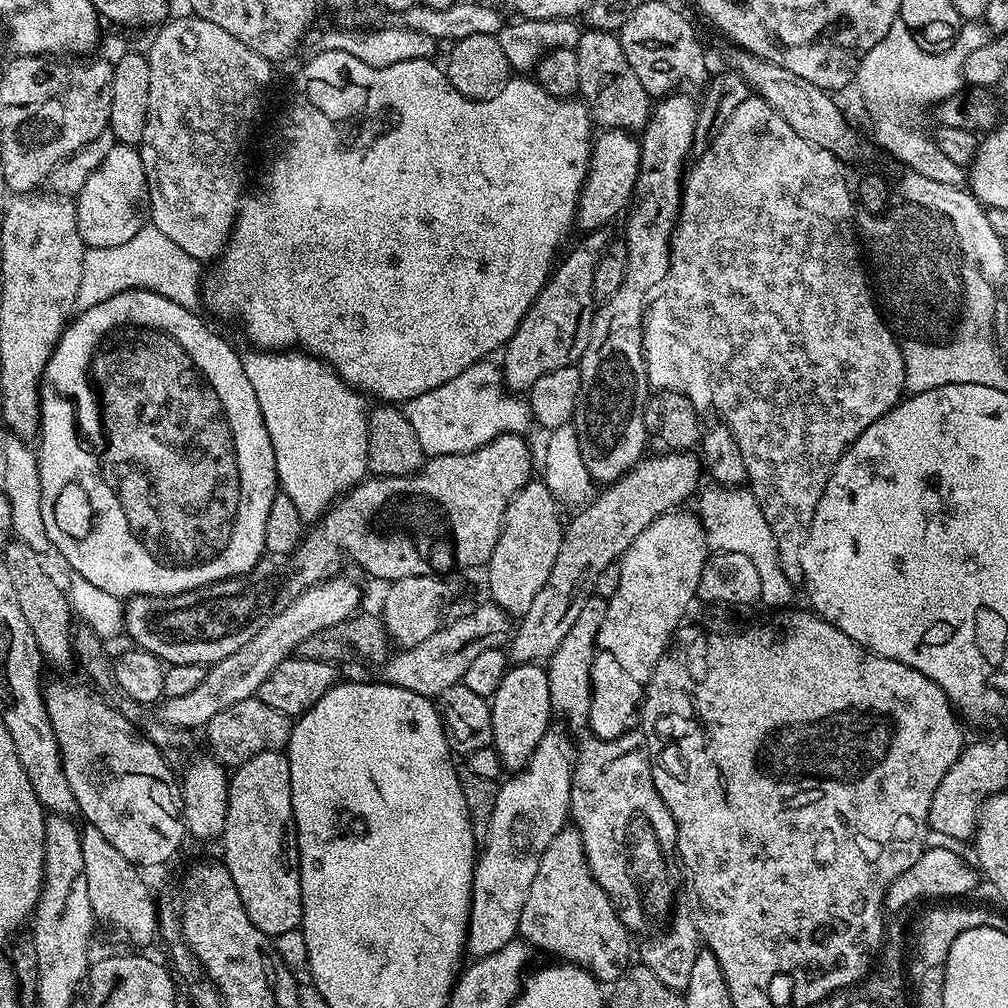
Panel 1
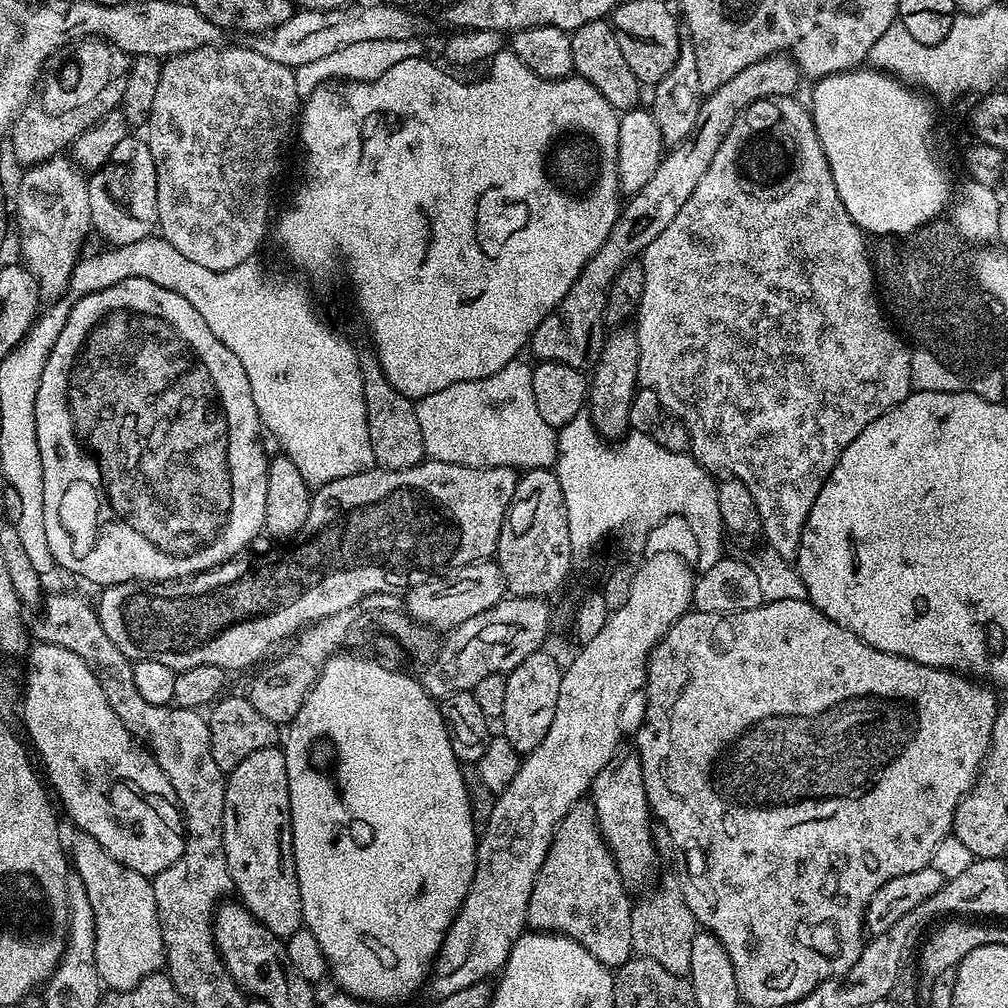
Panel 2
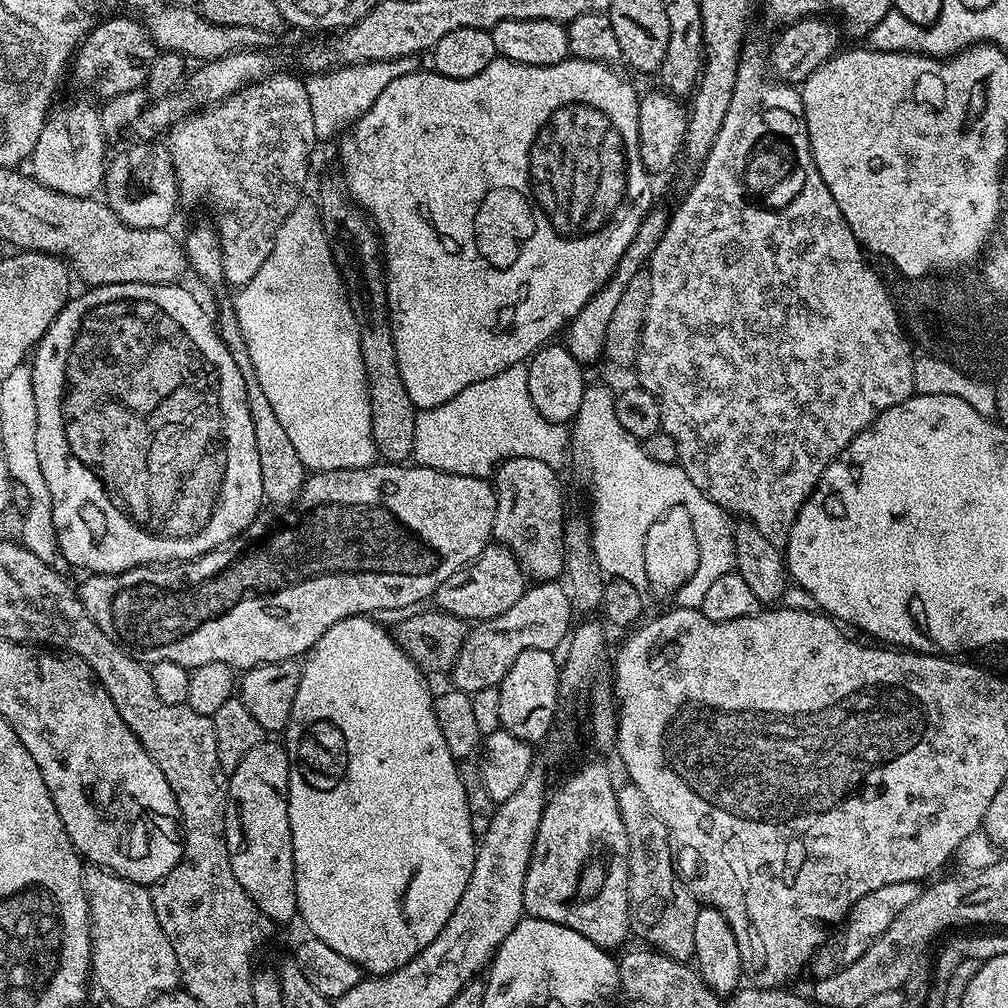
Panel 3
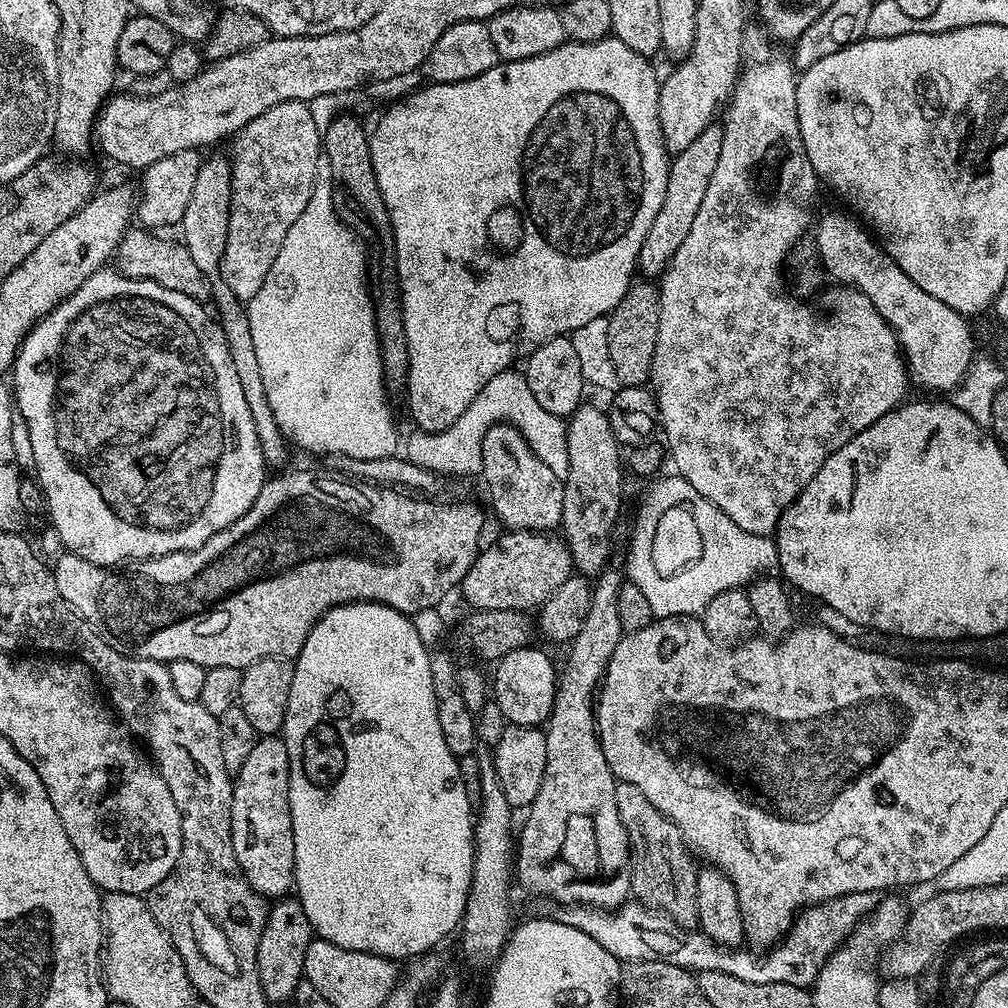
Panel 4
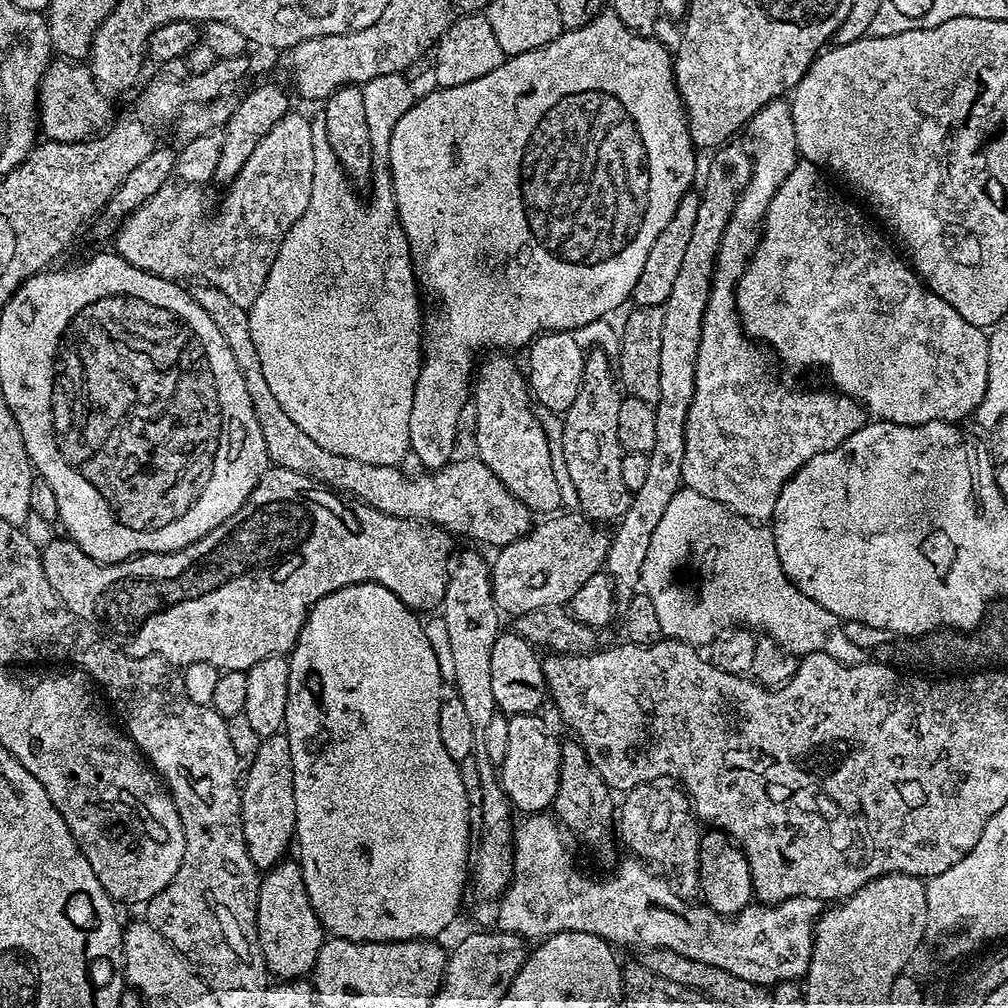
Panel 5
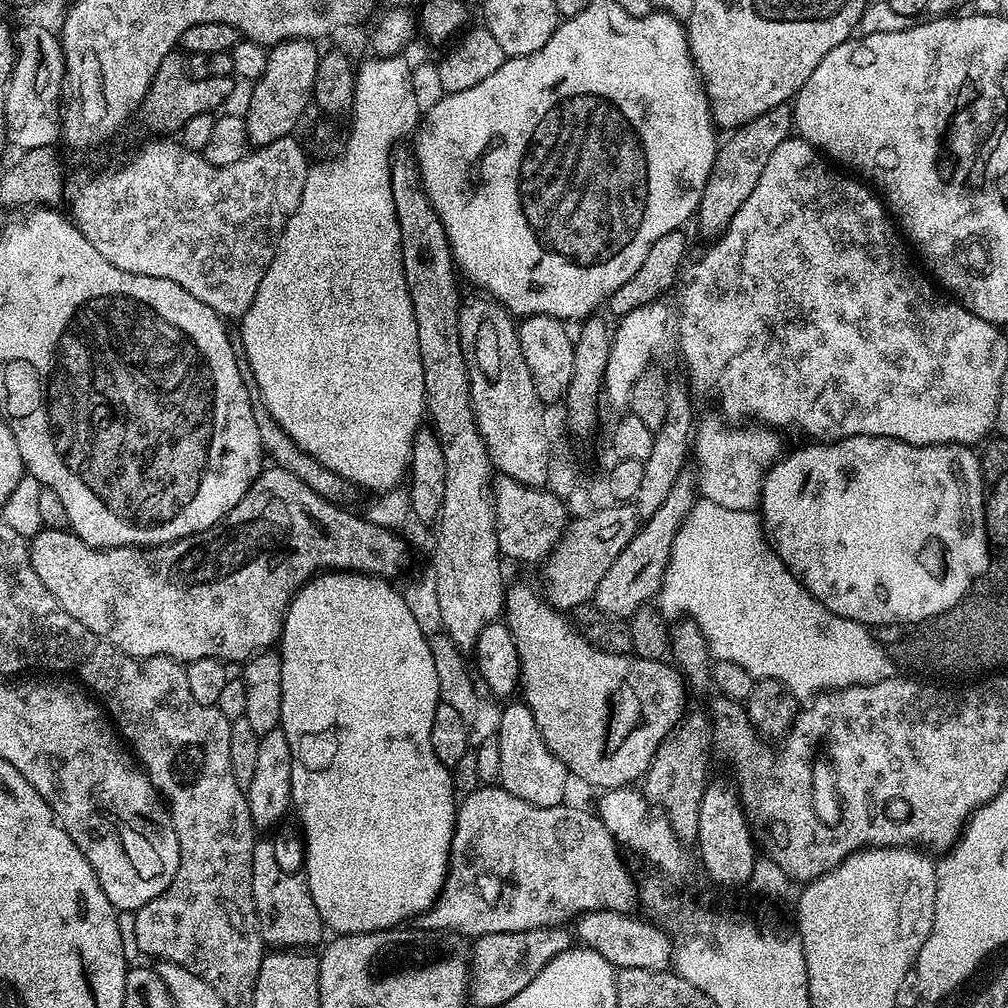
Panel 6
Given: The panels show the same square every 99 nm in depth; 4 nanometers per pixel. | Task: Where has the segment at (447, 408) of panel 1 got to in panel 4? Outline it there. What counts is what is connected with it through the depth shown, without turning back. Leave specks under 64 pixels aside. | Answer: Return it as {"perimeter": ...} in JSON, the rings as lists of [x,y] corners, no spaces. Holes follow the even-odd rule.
{"perimeter":[[[508,369],[495,375],[479,391],[479,394],[466,408],[464,415],[450,425],[446,431],[413,431],[404,450],[405,459],[412,464],[436,472],[445,478],[451,476],[476,476],[482,466],[482,442],[492,425],[508,423],[527,438],[527,444],[538,458],[557,475],[569,470],[569,450],[566,445],[567,423],[563,417],[550,414],[535,401],[529,382],[521,371]]]}

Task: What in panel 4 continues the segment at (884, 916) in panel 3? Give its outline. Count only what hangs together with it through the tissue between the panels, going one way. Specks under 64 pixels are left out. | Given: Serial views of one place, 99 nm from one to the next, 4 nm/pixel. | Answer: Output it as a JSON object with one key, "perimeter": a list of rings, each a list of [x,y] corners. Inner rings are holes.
{"perimeter":[[[859,892],[858,894],[842,894],[838,898],[827,900],[822,904],[813,904],[811,908],[805,908],[793,920],[792,927],[784,933],[779,942],[764,951],[752,950],[756,952],[729,950],[723,944],[715,944],[705,932],[678,926],[668,916],[654,912],[639,902],[625,902],[612,911],[602,908],[583,908],[580,904],[560,906],[555,909],[557,912],[554,912],[554,916],[566,926],[574,926],[574,930],[582,930],[582,934],[590,934],[590,938],[594,938],[594,942],[598,942],[598,946],[602,946],[602,950],[606,950],[613,958],[621,962],[657,960],[658,962],[670,962],[670,966],[686,968],[693,974],[714,970],[722,974],[734,974],[734,978],[742,978],[742,982],[754,982],[755,984],[782,982],[786,986],[811,989],[812,985],[816,983],[822,966],[847,942],[848,937],[860,925],[861,920],[876,909],[877,903],[877,893]]]}

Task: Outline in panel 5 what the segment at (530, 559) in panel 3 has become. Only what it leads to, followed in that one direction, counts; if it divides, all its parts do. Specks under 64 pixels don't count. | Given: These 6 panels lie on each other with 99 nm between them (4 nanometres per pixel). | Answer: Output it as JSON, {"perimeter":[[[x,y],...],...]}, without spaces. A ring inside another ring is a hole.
{"perimeter":[[[488,354],[479,361],[478,371],[474,376],[475,455],[500,479],[502,486],[531,512],[552,514],[561,507],[552,464],[554,452],[553,449],[551,452],[548,446],[543,426],[527,408],[528,400],[530,404],[530,389],[526,383],[525,373],[521,365],[519,368],[508,356],[511,355]]]}

